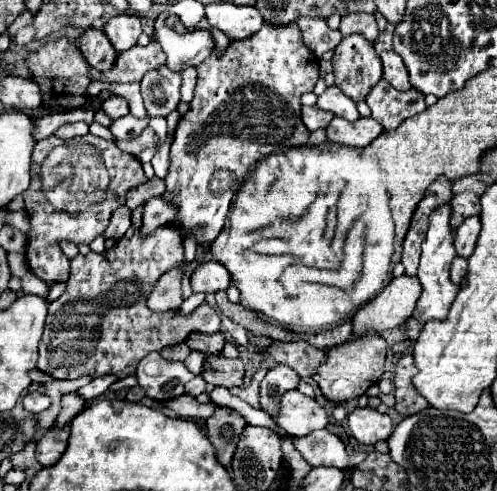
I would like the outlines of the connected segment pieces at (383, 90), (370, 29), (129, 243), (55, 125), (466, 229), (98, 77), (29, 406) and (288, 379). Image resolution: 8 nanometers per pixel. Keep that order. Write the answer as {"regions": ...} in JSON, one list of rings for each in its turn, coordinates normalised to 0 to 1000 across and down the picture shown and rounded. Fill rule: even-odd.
{"regions":[[[[763,165],[738,193],[738,214],[746,218],[746,238],[767,246],[767,255],[787,267],[799,263],[819,238],[855,226],[855,193],[839,181],[803,185],[779,165]]],[[[698,26],[686,35],[686,51],[682,51],[690,71],[710,71],[710,67],[726,67],[734,79],[755,84],[763,71],[755,35],[746,26]]],[[[324,458],[292,483],[284,483],[284,470],[272,470],[264,487],[243,483],[207,515],[155,519],[143,532],[143,568],[131,597],[99,617],[74,752],[111,772],[155,772],[163,764],[231,764],[247,772],[272,764],[276,739],[304,715],[368,699],[388,674],[437,678],[445,646],[416,617],[404,617],[380,642],[368,642],[360,629],[308,637],[292,621],[320,564],[364,540],[368,527],[368,479],[344,458]],[[163,609],[191,617],[147,617]]],[[[155,218],[155,222],[135,222],[135,226],[107,226],[91,238],[70,242],[70,283],[95,283],[99,275],[107,275],[123,255],[131,251],[147,251],[147,246],[171,246],[171,251],[187,251],[187,222],[171,222],[171,218]]],[[[944,442],[932,450],[932,458],[920,466],[920,519],[948,523],[956,511],[956,495],[968,475],[968,450],[964,442]]],[[[304,79],[300,92],[268,92],[256,104],[243,104],[223,132],[219,145],[179,141],[187,165],[215,165],[215,169],[284,169],[288,153],[304,141],[316,141],[332,128],[332,108],[324,92]]],[[[78,796],[54,800],[54,804],[46,809],[46,829],[50,829],[54,837],[62,837],[62,841],[82,841],[82,837],[99,833],[99,825],[103,825],[103,809],[91,804],[91,800],[78,800]]],[[[553,739],[533,772],[525,776],[525,829],[533,841],[557,841],[557,817],[565,817],[565,800],[594,792],[602,780],[602,764],[573,739]]]]}

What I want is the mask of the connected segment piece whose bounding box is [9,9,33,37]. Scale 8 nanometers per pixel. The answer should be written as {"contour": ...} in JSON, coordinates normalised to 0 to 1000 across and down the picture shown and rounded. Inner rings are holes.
{"contour":[[[50,18],[26,47],[22,47],[22,55],[18,55],[18,67],[22,67],[22,75],[34,67],[34,59],[42,59],[42,55],[50,55],[50,51],[58,51],[62,47],[62,39],[66,39],[66,26],[58,22],[58,18]]]}

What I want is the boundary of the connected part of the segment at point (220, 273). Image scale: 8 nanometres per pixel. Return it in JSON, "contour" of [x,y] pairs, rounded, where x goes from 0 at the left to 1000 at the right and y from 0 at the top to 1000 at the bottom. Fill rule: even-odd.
{"contour":[[[421,532],[400,540],[384,564],[388,593],[408,593],[408,597],[437,597],[445,589],[457,589],[461,576],[465,576],[465,556],[441,532]]]}

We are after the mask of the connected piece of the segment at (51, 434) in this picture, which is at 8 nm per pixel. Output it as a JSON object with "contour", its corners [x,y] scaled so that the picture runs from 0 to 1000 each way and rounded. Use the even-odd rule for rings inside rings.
{"contour":[[[103,870],[87,882],[87,890],[74,898],[74,939],[87,951],[107,947],[131,919],[139,890],[139,870]]]}

